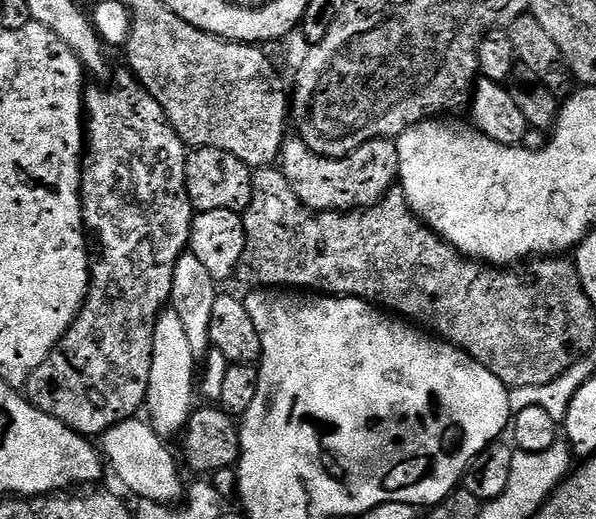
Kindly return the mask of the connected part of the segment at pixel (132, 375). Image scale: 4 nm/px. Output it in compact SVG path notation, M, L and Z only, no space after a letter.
M122 69L117 76L115 75L112 76L113 87L107 88L106 91L101 87L93 87L90 91L88 88L83 95L83 115L87 120L87 150L84 152L81 165L81 212L85 218L86 232L91 236L92 242L93 239L97 242L95 262L92 264L89 277L89 294L85 296L85 303L81 306L77 320L69 326L67 333L57 342L56 349L49 354L47 361L43 361L43 365L39 365L35 373L31 373L31 377L23 388L25 398L31 405L35 405L35 409L63 421L63 425L67 425L72 431L77 431L86 437L104 436L105 432L122 423L124 419L134 418L140 412L137 410L145 407L147 389L151 381L155 325L157 318L172 300L172 278L175 277L176 263L187 251L195 218L195 210L185 188L185 166L190 154L186 143L175 133L163 105L159 105L159 101L155 101L155 97L151 97L151 93L147 93L128 70Z

